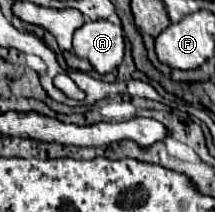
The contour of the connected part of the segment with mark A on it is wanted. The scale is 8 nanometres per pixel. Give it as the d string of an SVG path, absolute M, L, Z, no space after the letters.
M88 21L74 33L74 53L88 59L100 75L114 71L122 63L124 49L122 27L110 21Z

